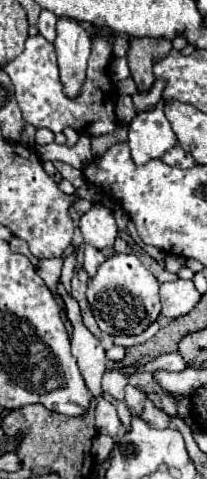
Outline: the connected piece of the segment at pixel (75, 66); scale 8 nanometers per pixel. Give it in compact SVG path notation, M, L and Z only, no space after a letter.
M60 17L56 25L58 37L54 41L58 67L60 67L60 81L64 85L64 93L74 99L80 95L82 85L86 81L88 57L90 57L90 35L78 25L78 21Z

